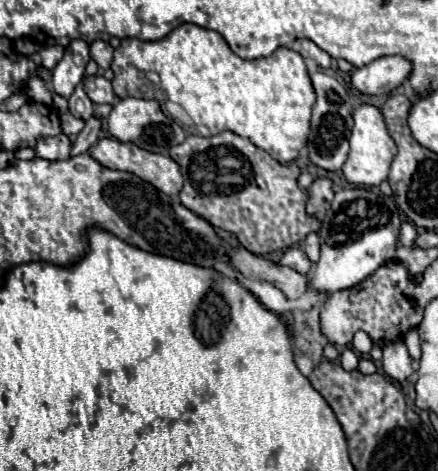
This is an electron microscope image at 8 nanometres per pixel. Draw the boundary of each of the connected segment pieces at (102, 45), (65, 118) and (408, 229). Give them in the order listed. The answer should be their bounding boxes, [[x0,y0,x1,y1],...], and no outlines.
[[90,41,114,69],[61,112,86,135],[400,221,418,249]]

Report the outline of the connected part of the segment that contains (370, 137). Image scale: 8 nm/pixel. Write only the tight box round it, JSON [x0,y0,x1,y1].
[342,105,396,185]

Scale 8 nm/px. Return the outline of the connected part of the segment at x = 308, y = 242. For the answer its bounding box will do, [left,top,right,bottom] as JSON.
[304,233,320,263]

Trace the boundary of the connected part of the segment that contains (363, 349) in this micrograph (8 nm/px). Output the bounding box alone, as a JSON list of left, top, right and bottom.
[352,331,372,353]

